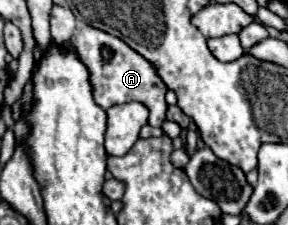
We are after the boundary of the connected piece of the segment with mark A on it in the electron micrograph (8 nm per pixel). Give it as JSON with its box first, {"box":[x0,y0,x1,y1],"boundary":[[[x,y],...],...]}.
{"box":[72,26,168,126],"boundary":[[[92,26],[82,28],[72,38],[72,46],[76,48],[78,56],[82,56],[82,60],[86,60],[86,66],[90,68],[90,82],[94,84],[94,100],[98,106],[108,110],[114,104],[138,100],[138,102],[146,104],[150,110],[148,124],[162,126],[162,122],[166,120],[166,108],[168,108],[168,104],[164,100],[168,88],[150,60],[140,56],[136,50],[132,50],[120,38],[110,36],[110,34],[98,30],[98,28],[92,28]]]}

